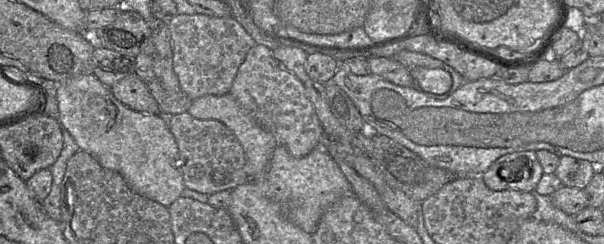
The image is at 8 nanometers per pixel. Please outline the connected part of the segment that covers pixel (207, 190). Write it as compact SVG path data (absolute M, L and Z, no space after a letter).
M186 111L173 115L168 127L178 145L179 159L176 162L181 161L180 170L185 188L210 195L223 190L232 191L235 187L247 181L244 149L235 134L222 122L214 119L197 119Z

